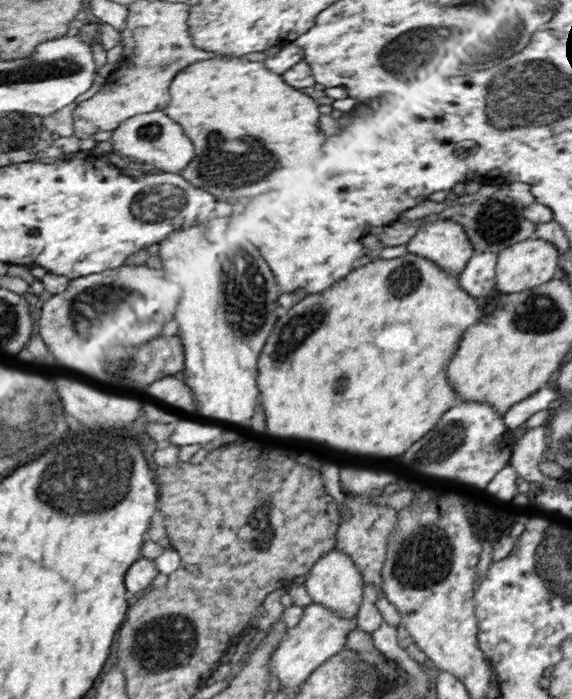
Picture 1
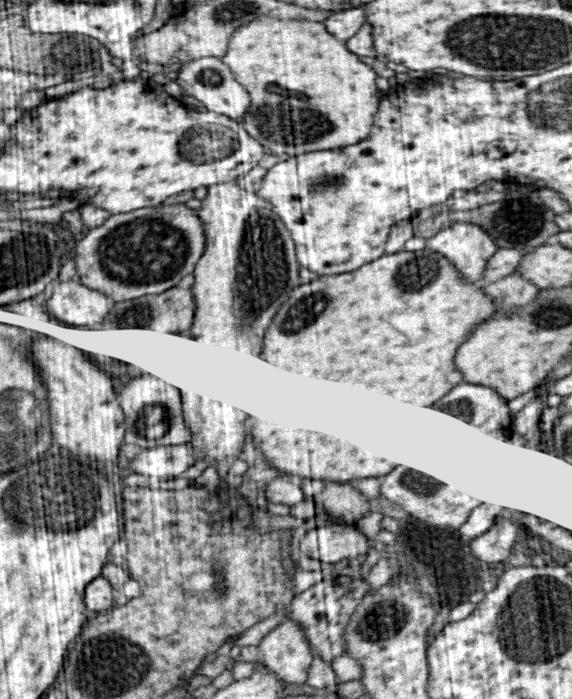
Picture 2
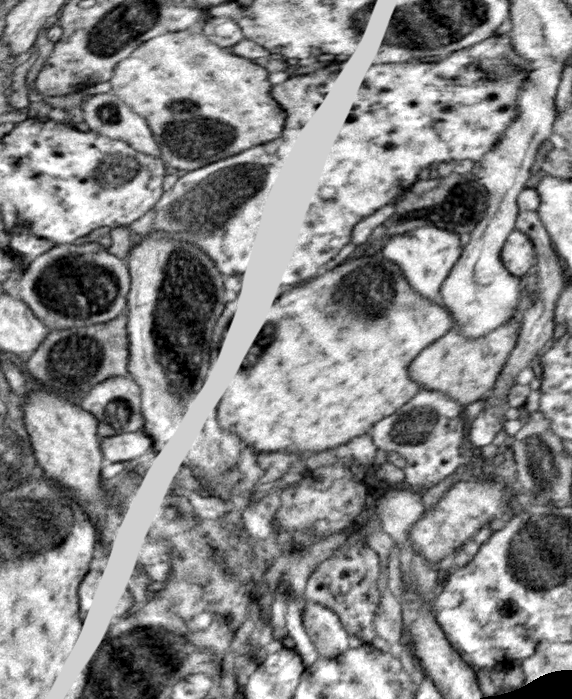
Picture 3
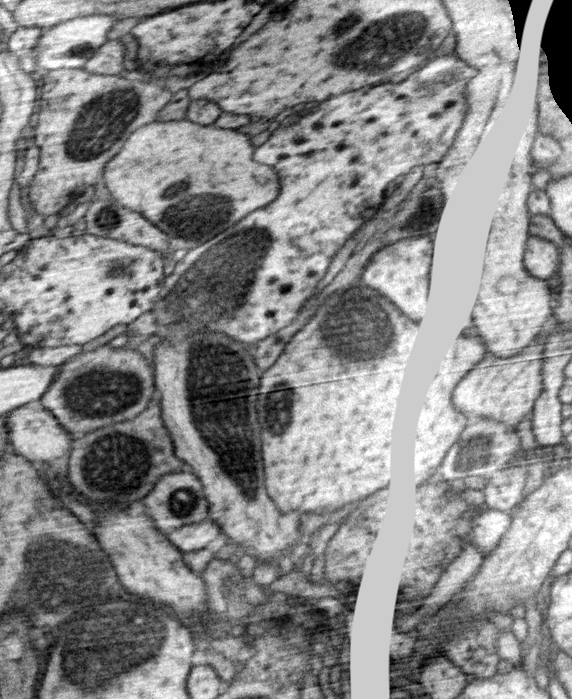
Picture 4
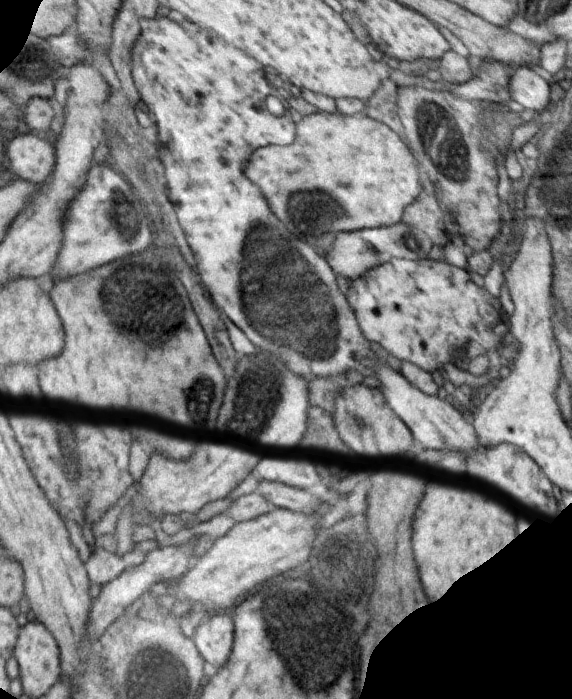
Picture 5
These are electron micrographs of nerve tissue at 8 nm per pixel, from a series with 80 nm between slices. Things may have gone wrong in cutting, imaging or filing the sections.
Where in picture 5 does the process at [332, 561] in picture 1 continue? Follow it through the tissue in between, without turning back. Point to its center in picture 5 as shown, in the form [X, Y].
[4, 584]

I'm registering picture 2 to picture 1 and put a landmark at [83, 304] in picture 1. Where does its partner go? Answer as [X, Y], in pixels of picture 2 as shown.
[120, 242]

